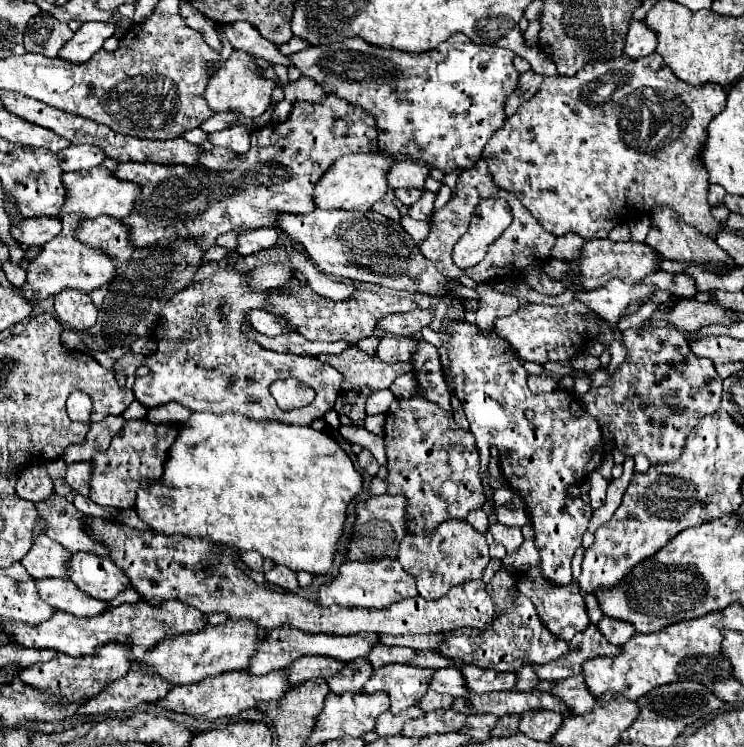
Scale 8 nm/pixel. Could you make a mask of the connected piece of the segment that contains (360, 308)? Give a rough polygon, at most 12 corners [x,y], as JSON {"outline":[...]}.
{"outline":[[308,286],[272,292],[270,312],[306,340],[356,344],[412,298],[360,292],[348,302]]}

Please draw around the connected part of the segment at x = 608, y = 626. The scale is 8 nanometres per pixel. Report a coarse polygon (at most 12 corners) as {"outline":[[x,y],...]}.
{"outline":[[608,616],[600,620],[600,630],[616,646],[626,644],[636,630],[624,620]]}

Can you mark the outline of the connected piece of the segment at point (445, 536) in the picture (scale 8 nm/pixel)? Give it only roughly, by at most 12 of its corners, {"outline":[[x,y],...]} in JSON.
{"outline":[[466,520],[406,534],[398,560],[420,596],[480,580],[488,542]]}

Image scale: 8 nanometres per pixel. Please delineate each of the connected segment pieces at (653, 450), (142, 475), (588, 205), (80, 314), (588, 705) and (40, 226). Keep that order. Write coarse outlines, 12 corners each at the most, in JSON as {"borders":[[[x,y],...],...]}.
{"borders":[[[628,328],[580,396],[626,456],[676,462],[722,380],[678,330]],[[128,420],[92,458],[90,498],[134,508],[182,424]],[[656,52],[544,78],[484,148],[556,236],[718,230],[724,110]],[[64,290],[54,296],[58,318],[72,330],[94,326],[96,306],[88,294]],[[582,674],[558,680],[552,694],[572,714],[586,714],[596,704]],[[56,216],[26,218],[12,226],[24,246],[44,246],[62,230]]]}

